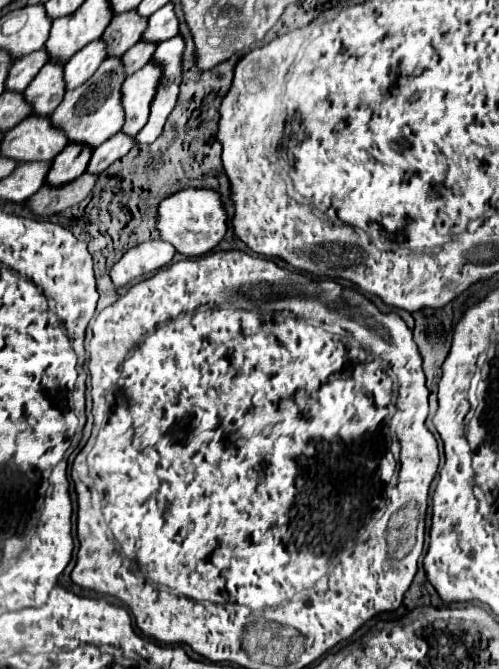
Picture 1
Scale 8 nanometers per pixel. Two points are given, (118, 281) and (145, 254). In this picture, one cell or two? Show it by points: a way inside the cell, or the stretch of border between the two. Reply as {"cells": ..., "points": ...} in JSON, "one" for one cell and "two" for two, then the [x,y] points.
{"cells":"one","points":[[120,269]]}

